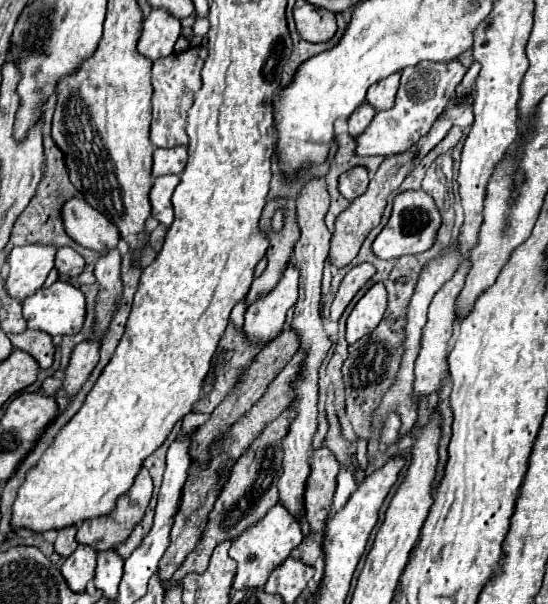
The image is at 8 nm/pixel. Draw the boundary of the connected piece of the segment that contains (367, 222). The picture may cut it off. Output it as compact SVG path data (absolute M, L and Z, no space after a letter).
M408 150L408 152L404 152L404 154L386 158L386 160L380 164L380 168L378 168L378 172L374 174L374 178L370 180L368 192L364 192L362 196L358 196L358 198L336 218L334 232L332 232L332 240L330 240L330 254L328 254L328 260L330 260L332 266L344 268L344 266L348 266L348 264L356 258L356 254L358 254L358 250L360 250L364 238L368 236L368 232L370 232L374 226L380 224L380 216L382 216L382 212L384 212L384 206L386 206L388 196L402 184L402 180L406 178L406 174L414 168L412 158L414 158L414 150Z

